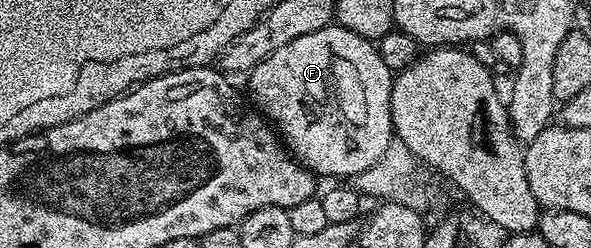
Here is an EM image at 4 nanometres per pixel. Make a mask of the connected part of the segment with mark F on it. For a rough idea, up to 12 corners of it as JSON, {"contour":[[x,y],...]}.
{"contour":[[335,22],[246,76],[293,157],[353,178],[394,143],[393,79]]}

